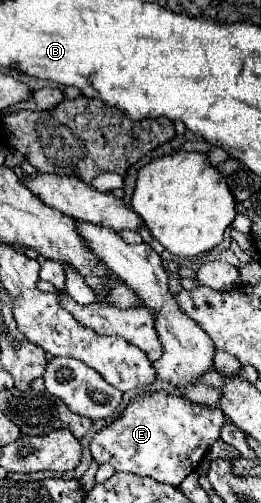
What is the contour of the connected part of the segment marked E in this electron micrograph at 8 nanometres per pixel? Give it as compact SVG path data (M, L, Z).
M147 392L133 400L119 420L93 436L91 454L97 464L111 464L115 472L131 472L179 486L183 478L201 464L209 446L219 438L223 420L221 408L193 406L169 392Z

